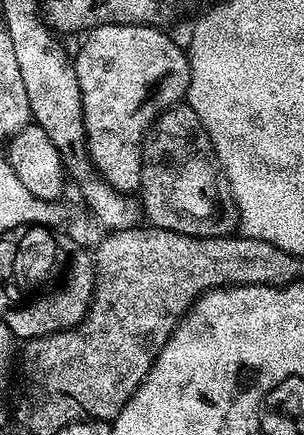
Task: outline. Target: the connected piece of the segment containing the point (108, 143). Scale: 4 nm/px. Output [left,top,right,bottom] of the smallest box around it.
[74,24,190,194]

